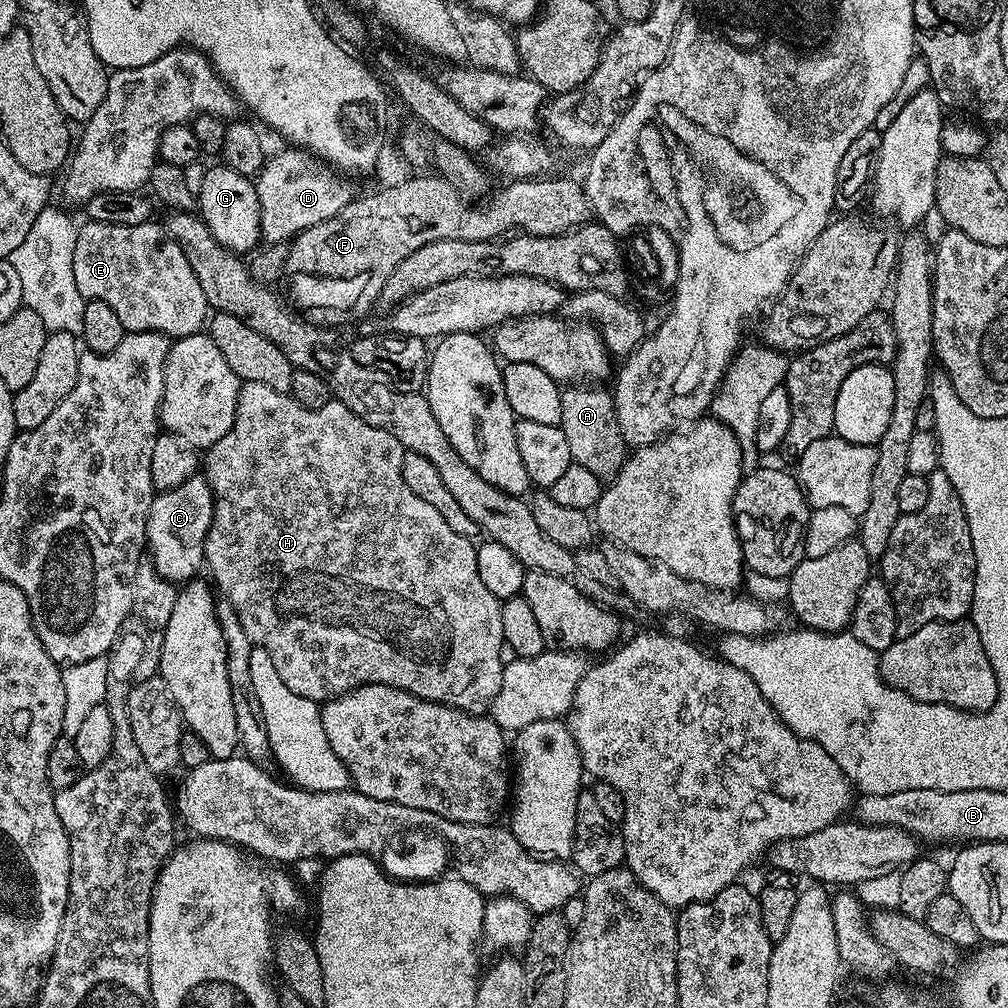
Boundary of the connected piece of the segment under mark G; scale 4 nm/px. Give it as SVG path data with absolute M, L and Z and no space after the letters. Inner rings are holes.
M227 166L205 167L202 190L198 197L198 215L206 222L210 234L237 254L251 253L261 243L260 207L255 183L249 177L238 174L238 170Z

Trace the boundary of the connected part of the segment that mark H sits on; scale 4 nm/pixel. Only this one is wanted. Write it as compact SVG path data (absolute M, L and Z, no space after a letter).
M243 381L234 426L230 426L226 438L214 442L214 446L207 449L202 460L202 475L214 500L214 514L204 543L204 563L207 571L212 571L211 579L219 595L228 600L237 612L252 645L270 654L270 662L274 662L278 678L282 678L294 694L323 702L333 696L343 696L364 684L385 684L406 690L423 700L463 712L484 714L489 711L492 699L502 686L504 664L499 658L499 650L504 643L502 601L486 590L482 577L478 575L477 545L469 537L458 534L458 530L450 530L446 518L406 486L406 478L402 478L405 451L388 429L366 422L342 403L330 402L321 408L304 408L289 393L270 390L270 386L262 386L262 382Z

